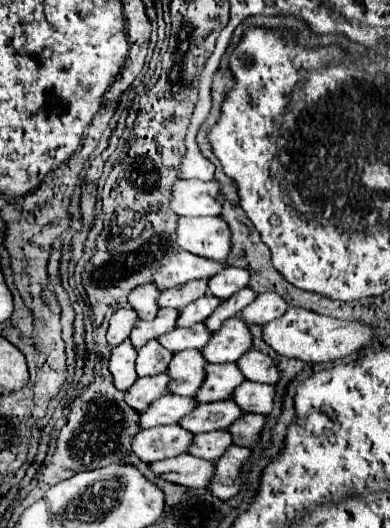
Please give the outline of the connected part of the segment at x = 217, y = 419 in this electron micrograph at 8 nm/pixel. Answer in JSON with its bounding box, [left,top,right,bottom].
[179,400,243,434]

